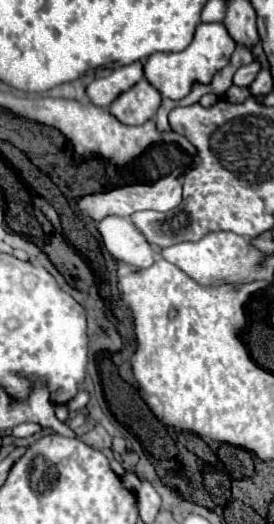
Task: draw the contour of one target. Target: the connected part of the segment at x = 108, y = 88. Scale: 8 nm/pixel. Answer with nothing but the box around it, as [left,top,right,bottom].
[87,62,143,108]

